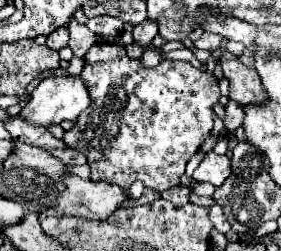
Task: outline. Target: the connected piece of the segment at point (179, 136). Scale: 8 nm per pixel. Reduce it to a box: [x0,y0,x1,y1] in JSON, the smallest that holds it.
[62,44,220,192]

